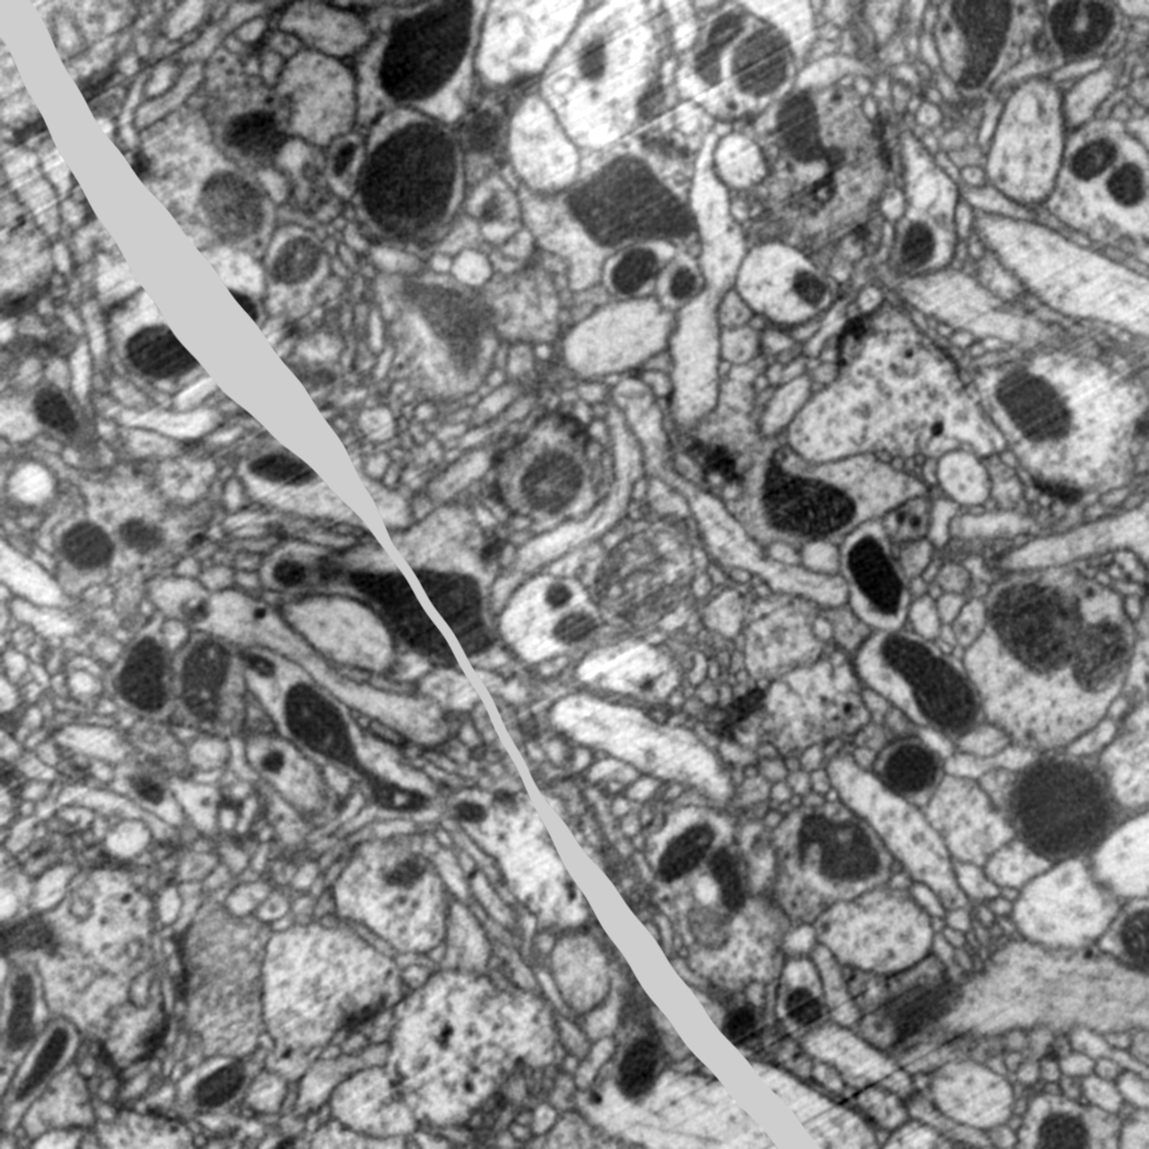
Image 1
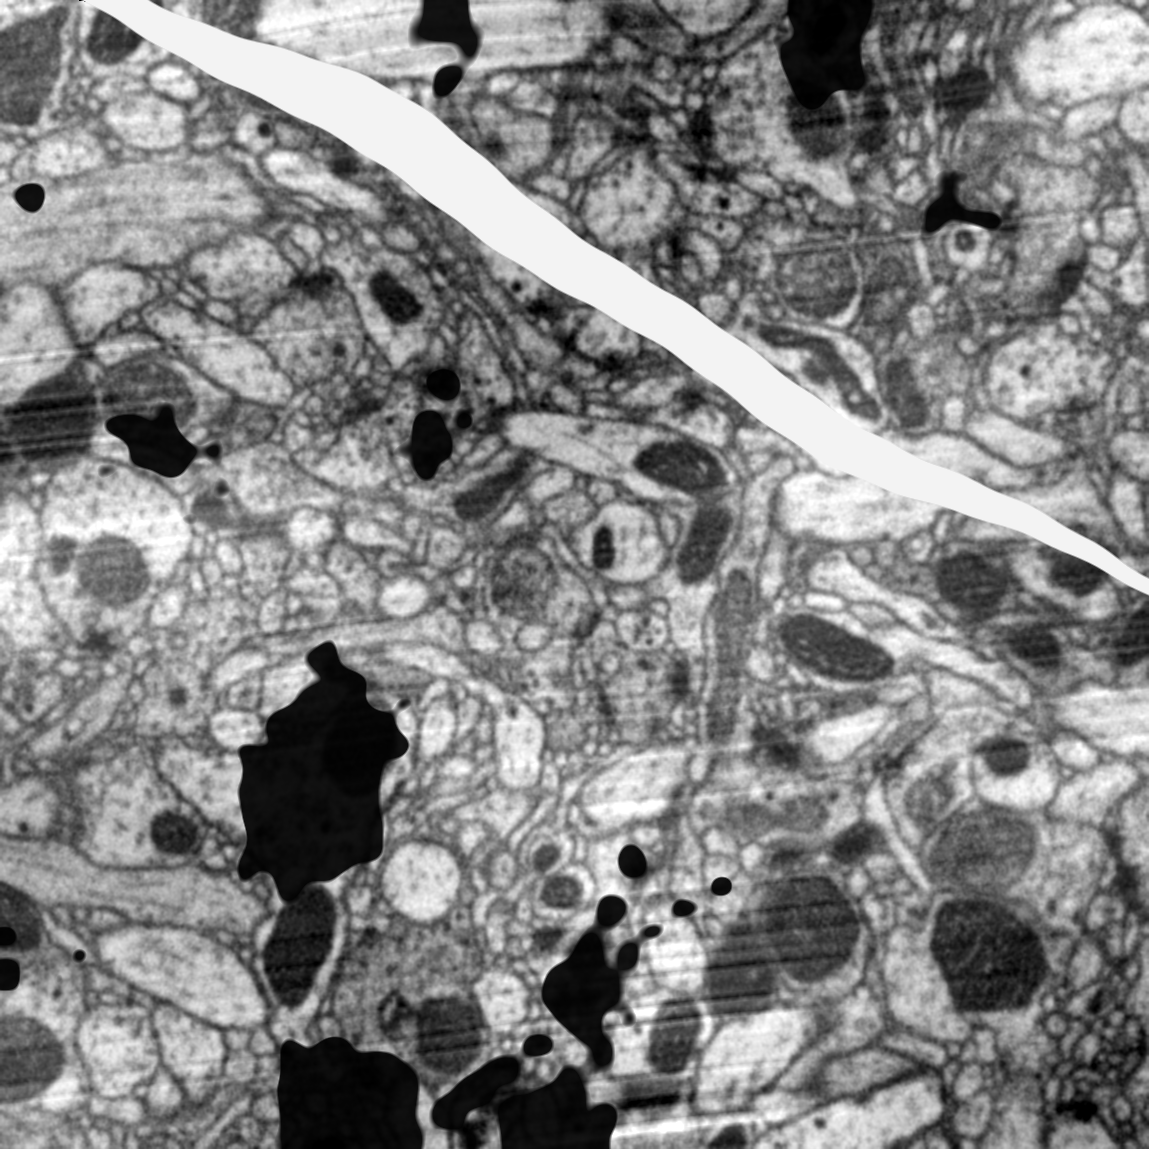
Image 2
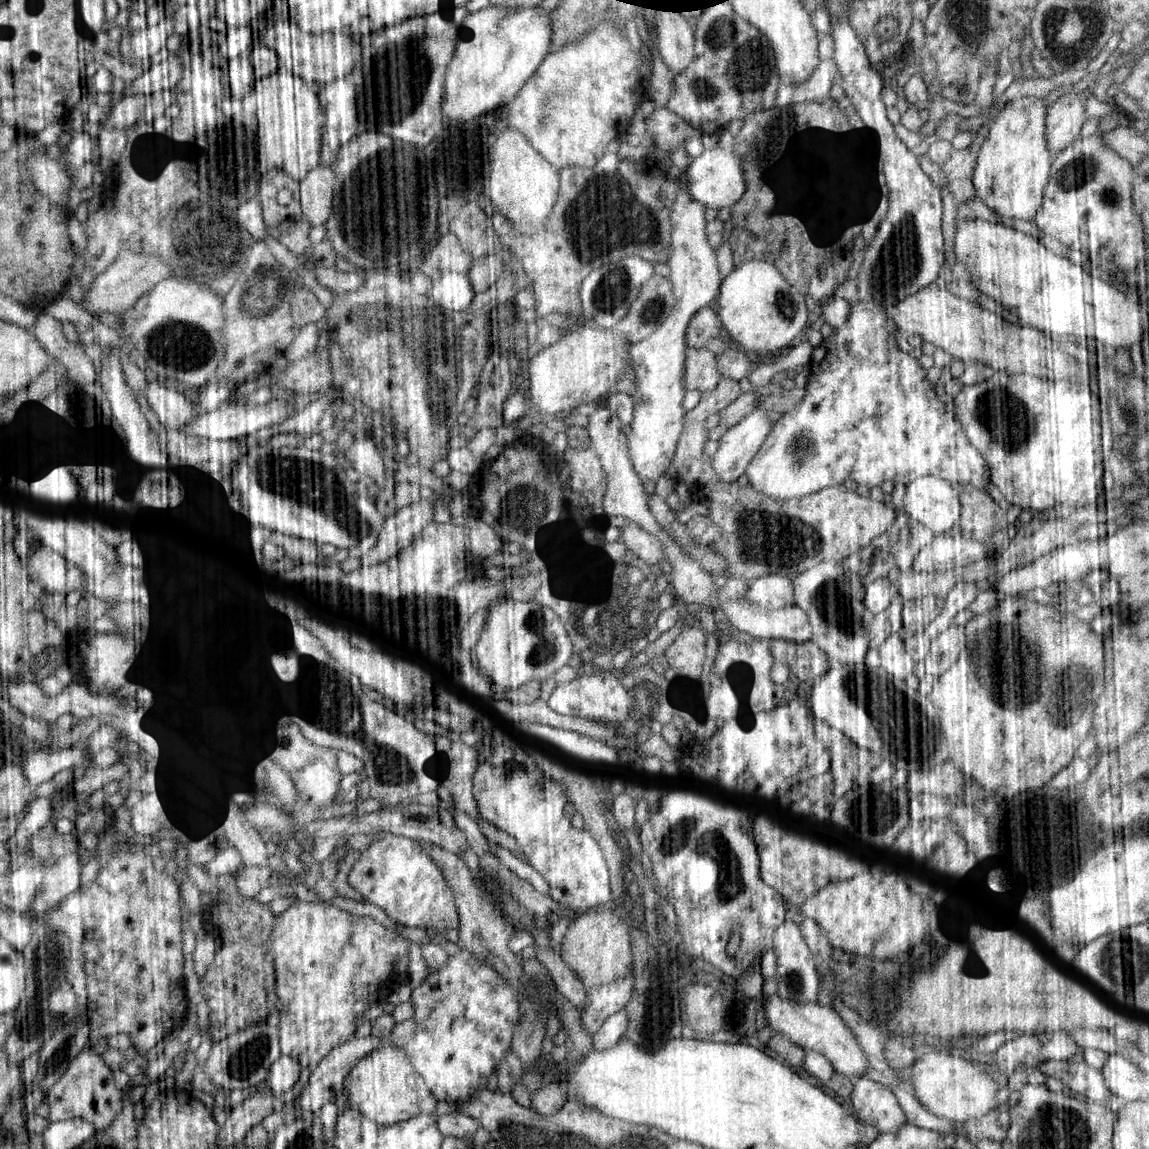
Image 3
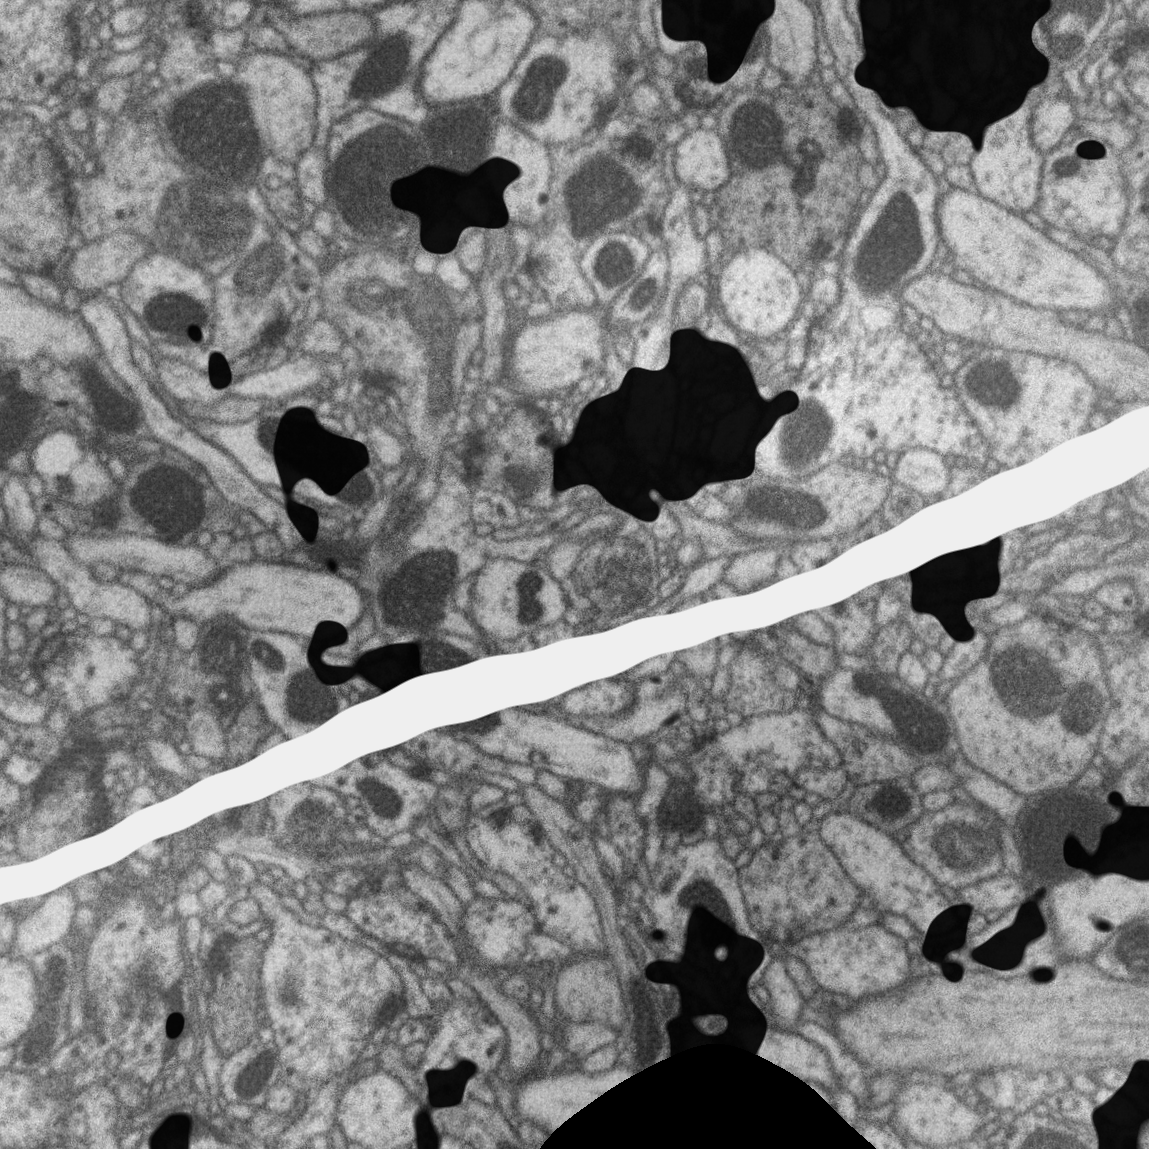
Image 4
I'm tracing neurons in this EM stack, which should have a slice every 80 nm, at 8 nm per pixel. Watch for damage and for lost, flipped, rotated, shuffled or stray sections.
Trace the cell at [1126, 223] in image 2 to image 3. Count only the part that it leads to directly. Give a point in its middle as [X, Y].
[15, 794]

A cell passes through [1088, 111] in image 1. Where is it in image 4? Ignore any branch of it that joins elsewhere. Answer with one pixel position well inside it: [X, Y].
[1052, 117]

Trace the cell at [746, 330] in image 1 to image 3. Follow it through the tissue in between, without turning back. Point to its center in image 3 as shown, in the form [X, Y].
[700, 374]

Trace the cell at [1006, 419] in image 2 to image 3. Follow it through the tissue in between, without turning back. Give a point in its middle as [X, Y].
[61, 529]

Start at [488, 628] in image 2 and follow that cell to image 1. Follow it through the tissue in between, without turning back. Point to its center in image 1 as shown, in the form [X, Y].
[665, 502]

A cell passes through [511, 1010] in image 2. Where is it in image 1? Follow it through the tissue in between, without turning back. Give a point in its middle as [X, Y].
[740, 163]

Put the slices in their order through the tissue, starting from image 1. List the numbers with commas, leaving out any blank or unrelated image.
1, 3, 4, 2

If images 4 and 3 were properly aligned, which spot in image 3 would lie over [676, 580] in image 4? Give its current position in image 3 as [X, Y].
[673, 612]

